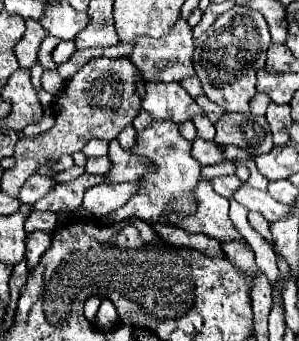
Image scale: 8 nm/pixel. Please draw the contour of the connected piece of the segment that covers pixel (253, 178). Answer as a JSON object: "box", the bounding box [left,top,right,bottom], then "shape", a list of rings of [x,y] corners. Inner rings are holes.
{"box":[243,160,267,190],"shape":[[[245,160],[243,164],[249,168],[250,172],[250,177],[246,183],[253,186],[253,188],[265,190],[265,188],[267,188],[267,178],[263,178],[263,174],[259,174],[259,170],[257,170],[255,162],[253,162],[253,160]]]}

